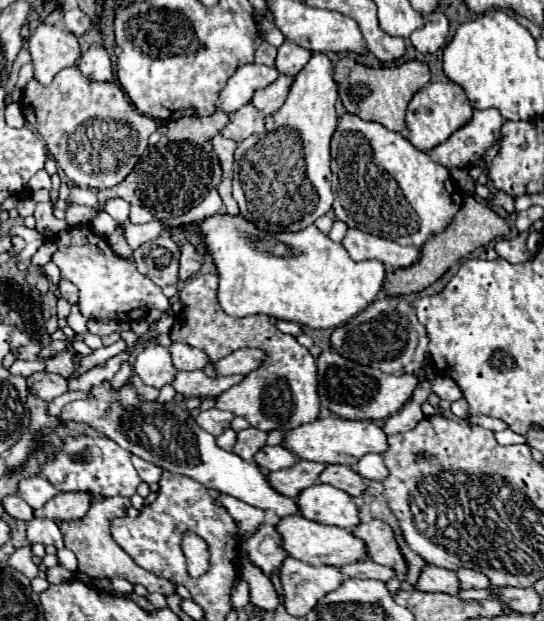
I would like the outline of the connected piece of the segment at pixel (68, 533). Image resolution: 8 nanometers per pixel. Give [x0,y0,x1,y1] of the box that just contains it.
[62,497,174,595]

